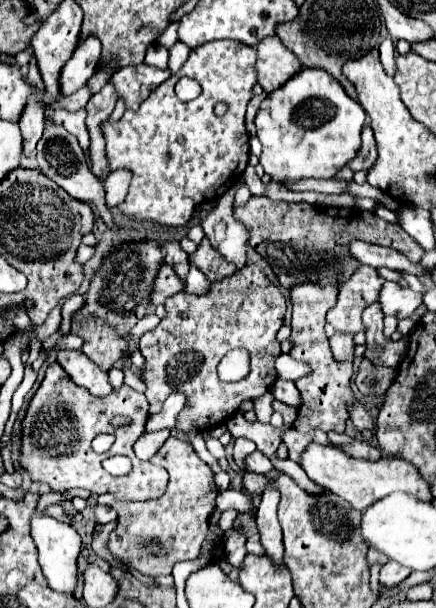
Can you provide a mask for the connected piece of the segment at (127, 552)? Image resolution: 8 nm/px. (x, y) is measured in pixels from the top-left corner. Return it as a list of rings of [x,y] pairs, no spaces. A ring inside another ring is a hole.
[[[170,436],[164,446],[150,458],[152,464],[164,466],[170,474],[168,490],[156,500],[144,502],[116,502],[113,494],[102,494],[98,497],[99,505],[104,504],[118,512],[118,526],[108,536],[108,550],[114,560],[142,572],[144,576],[164,576],[172,572],[172,566],[180,560],[194,560],[200,554],[200,546],[204,542],[210,516],[216,508],[218,486],[214,482],[214,472],[200,456],[194,452],[192,444],[184,438]],[[158,538],[166,548],[166,556],[150,558],[142,548],[142,540]]]

